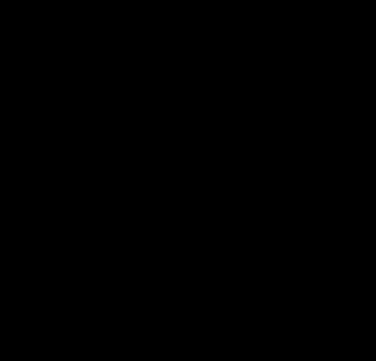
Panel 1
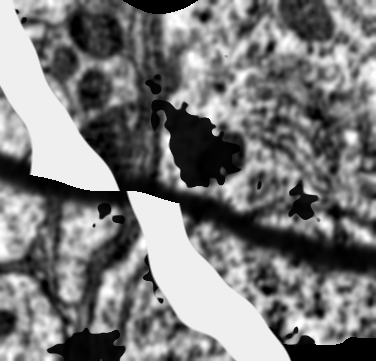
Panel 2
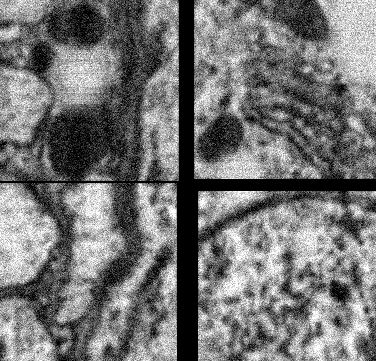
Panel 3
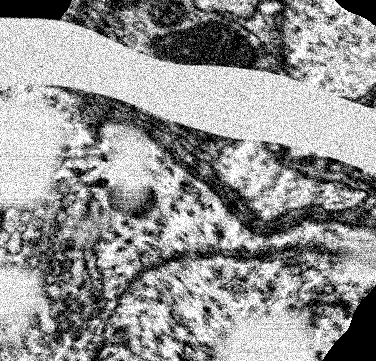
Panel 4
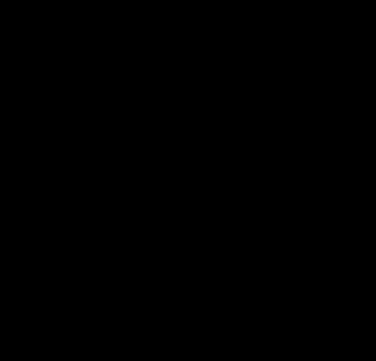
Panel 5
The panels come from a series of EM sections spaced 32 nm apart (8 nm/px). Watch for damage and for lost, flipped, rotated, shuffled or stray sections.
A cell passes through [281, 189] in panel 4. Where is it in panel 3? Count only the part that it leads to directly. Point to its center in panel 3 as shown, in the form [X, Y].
[97, 237]

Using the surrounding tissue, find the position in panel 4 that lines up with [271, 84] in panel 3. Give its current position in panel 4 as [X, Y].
[61, 213]

